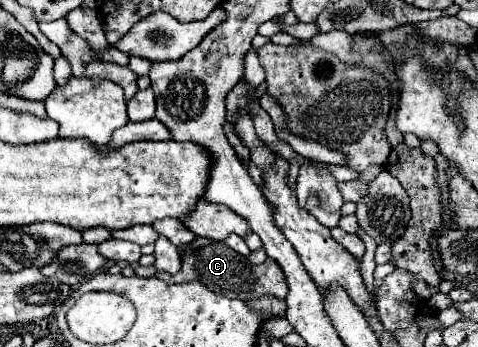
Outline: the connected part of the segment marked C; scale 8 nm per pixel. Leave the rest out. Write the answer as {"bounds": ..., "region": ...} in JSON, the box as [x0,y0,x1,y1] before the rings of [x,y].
{"bounds":[156,243,288,299],"region":[[[208,243],[200,249],[188,249],[182,253],[182,269],[172,275],[164,271],[156,271],[156,277],[166,283],[190,283],[200,281],[210,291],[230,297],[230,299],[260,299],[264,295],[272,295],[276,299],[284,299],[288,293],[286,279],[282,269],[272,263],[272,259],[266,259],[262,265],[252,265],[248,257],[232,251],[226,243]]]}

